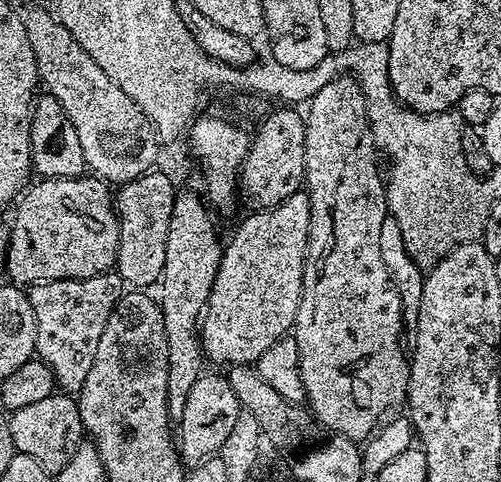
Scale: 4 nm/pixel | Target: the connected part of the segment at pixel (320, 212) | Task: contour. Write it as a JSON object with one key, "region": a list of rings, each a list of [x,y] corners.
{"region":[[[354,76],[332,78],[332,81],[324,80],[317,95],[305,105],[303,180],[311,218],[303,264],[303,290],[293,336],[299,352],[305,405],[311,416],[328,433],[340,433],[353,442],[363,443],[379,429],[394,405],[402,406],[406,402],[409,361],[399,342],[399,332],[405,329],[401,301],[380,256],[380,238],[385,234],[383,224],[388,224],[389,214],[385,181],[375,167],[377,150],[367,125],[367,103]]]}

